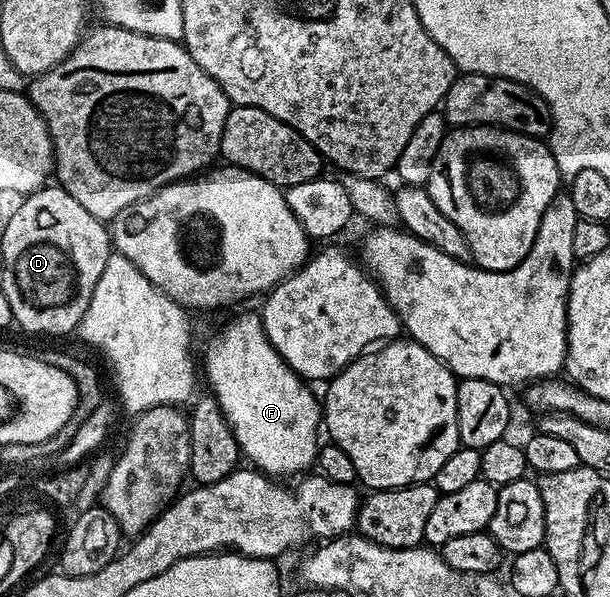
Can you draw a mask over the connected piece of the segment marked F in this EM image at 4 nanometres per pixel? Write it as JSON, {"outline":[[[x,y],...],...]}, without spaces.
{"outline":[[[259,313],[240,314],[232,318],[212,338],[208,351],[204,354],[202,374],[208,377],[211,397],[216,399],[220,410],[234,432],[234,440],[240,445],[241,455],[248,458],[253,467],[261,474],[277,480],[288,480],[291,474],[303,475],[313,469],[318,458],[316,433],[322,430],[322,406],[312,395],[313,387],[305,379],[288,367],[286,360],[270,344],[264,331],[264,324]]]}

